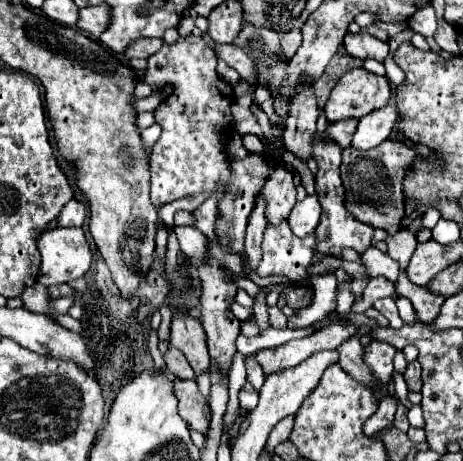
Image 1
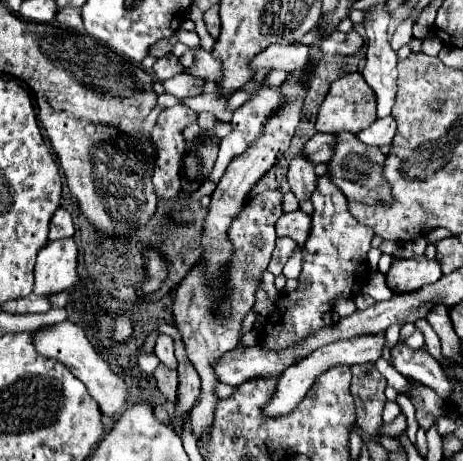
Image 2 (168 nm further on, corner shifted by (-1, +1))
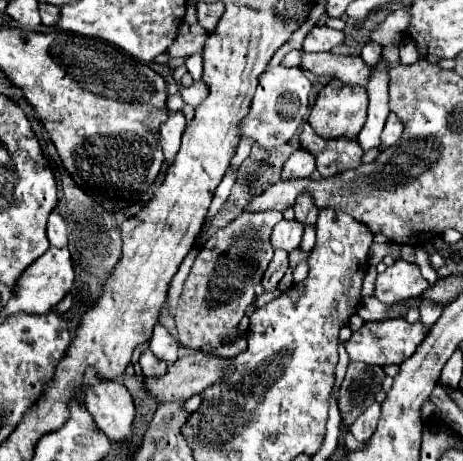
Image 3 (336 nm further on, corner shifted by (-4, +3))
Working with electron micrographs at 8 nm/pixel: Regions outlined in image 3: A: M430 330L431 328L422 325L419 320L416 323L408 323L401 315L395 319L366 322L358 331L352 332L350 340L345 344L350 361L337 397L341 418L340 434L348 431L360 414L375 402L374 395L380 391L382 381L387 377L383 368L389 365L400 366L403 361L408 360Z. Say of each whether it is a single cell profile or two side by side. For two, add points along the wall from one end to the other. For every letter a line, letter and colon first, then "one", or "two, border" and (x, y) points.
A: two, border (350, 360), (363, 361), (366, 364), (378, 364), (383, 367)

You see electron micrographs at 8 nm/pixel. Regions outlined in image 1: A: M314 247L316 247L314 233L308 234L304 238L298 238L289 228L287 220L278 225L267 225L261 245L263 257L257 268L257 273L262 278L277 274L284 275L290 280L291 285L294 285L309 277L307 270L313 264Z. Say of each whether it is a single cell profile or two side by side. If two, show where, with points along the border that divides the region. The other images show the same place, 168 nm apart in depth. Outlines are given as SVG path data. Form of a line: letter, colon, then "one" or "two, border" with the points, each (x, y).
A: one

